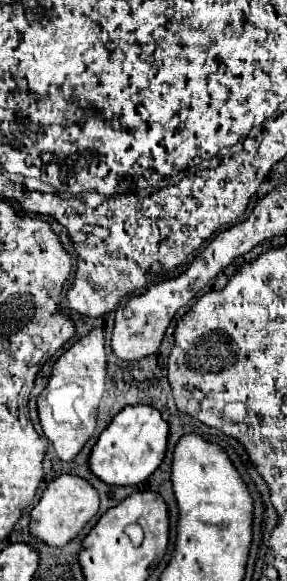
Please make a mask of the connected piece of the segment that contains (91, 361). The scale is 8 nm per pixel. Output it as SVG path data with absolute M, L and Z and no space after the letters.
M94 328L66 350L52 366L50 382L38 396L38 416L44 436L54 446L60 460L74 460L96 428L96 408L106 390L104 330Z

